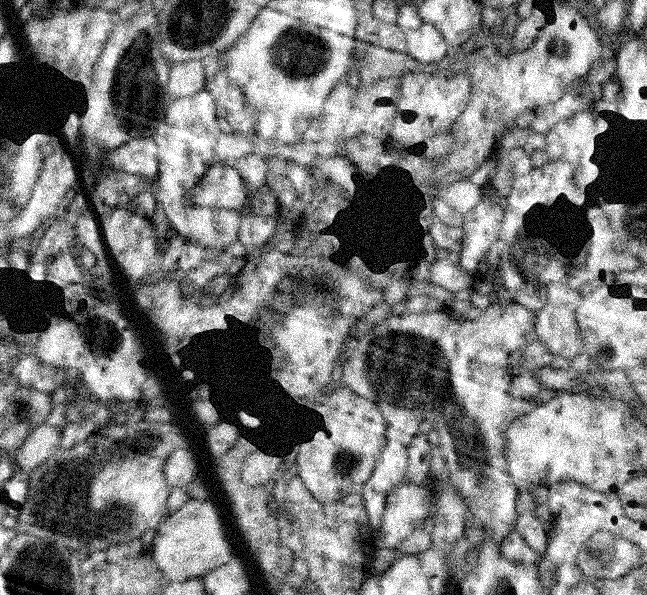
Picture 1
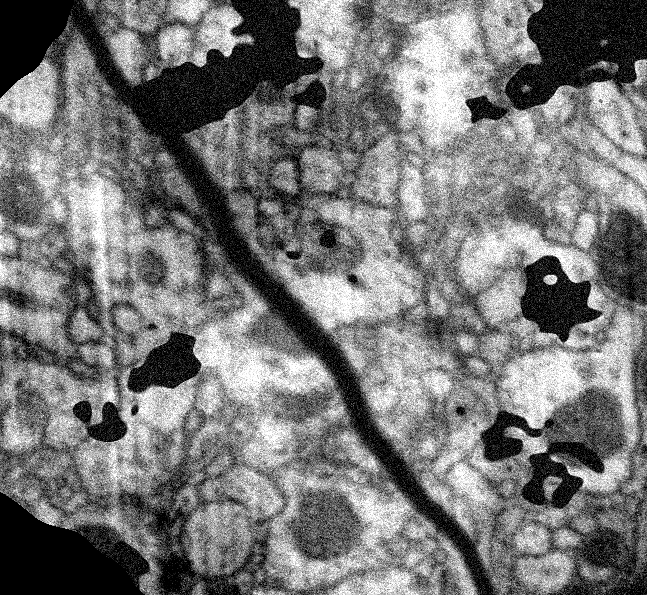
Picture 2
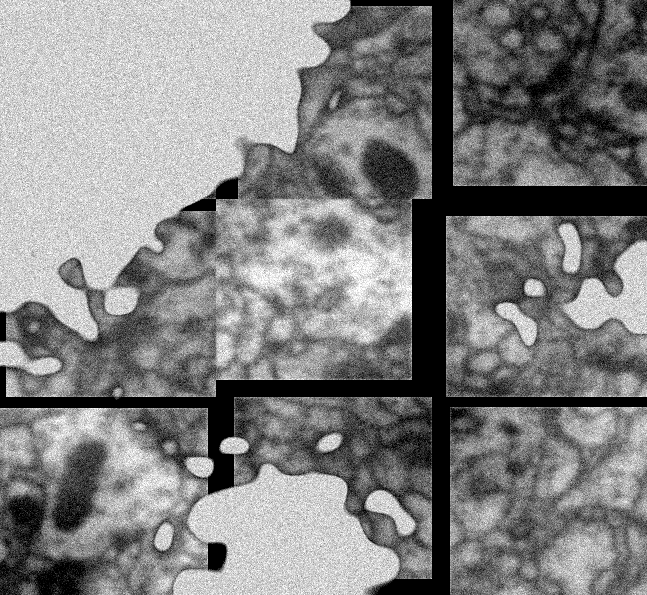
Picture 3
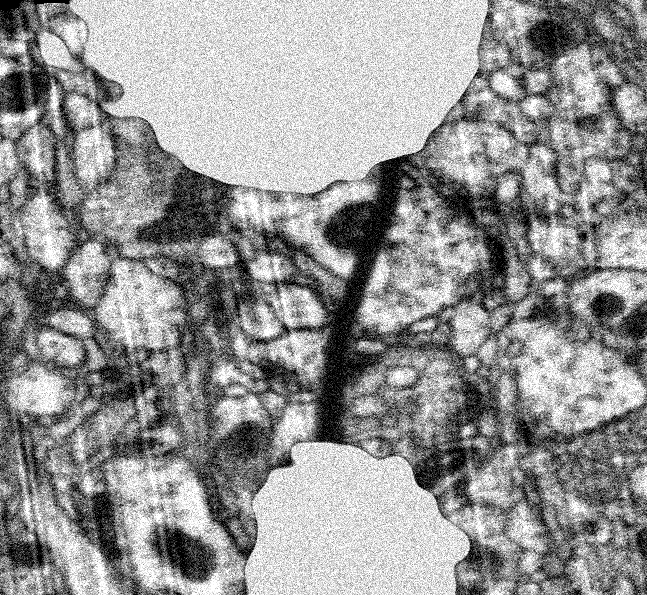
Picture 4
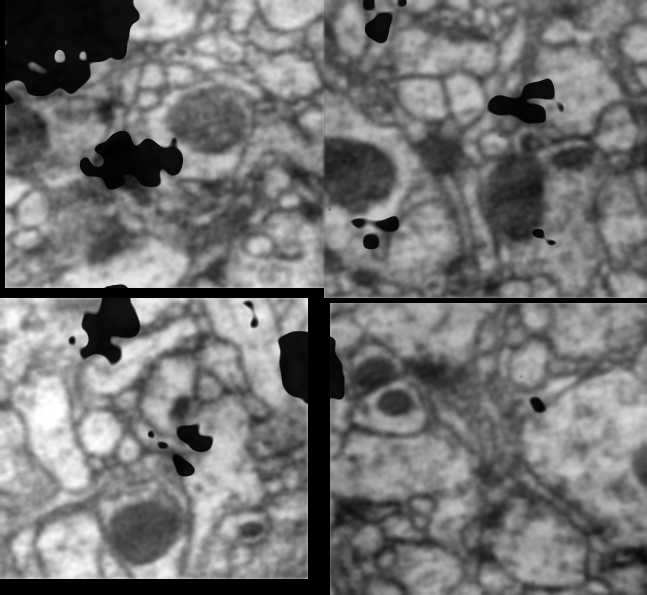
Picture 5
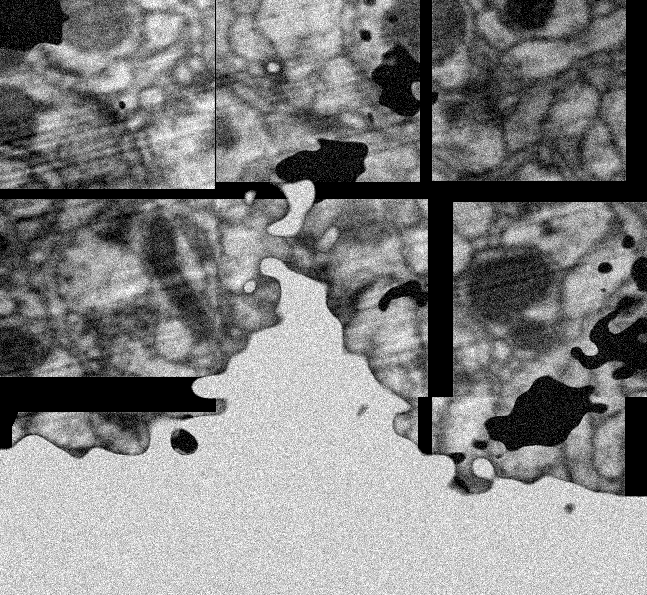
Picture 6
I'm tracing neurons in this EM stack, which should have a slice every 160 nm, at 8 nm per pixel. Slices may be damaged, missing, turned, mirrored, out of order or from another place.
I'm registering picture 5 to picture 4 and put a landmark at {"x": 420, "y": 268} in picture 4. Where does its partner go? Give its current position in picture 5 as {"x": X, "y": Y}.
{"x": 584, "y": 434}

